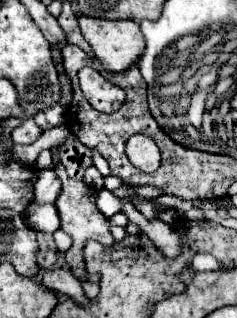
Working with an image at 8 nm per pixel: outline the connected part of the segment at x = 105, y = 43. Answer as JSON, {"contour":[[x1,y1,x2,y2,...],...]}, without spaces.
{"contour":[[80,17,80,29,96,59,110,73,134,67,144,51,144,37,136,21,106,21]]}

